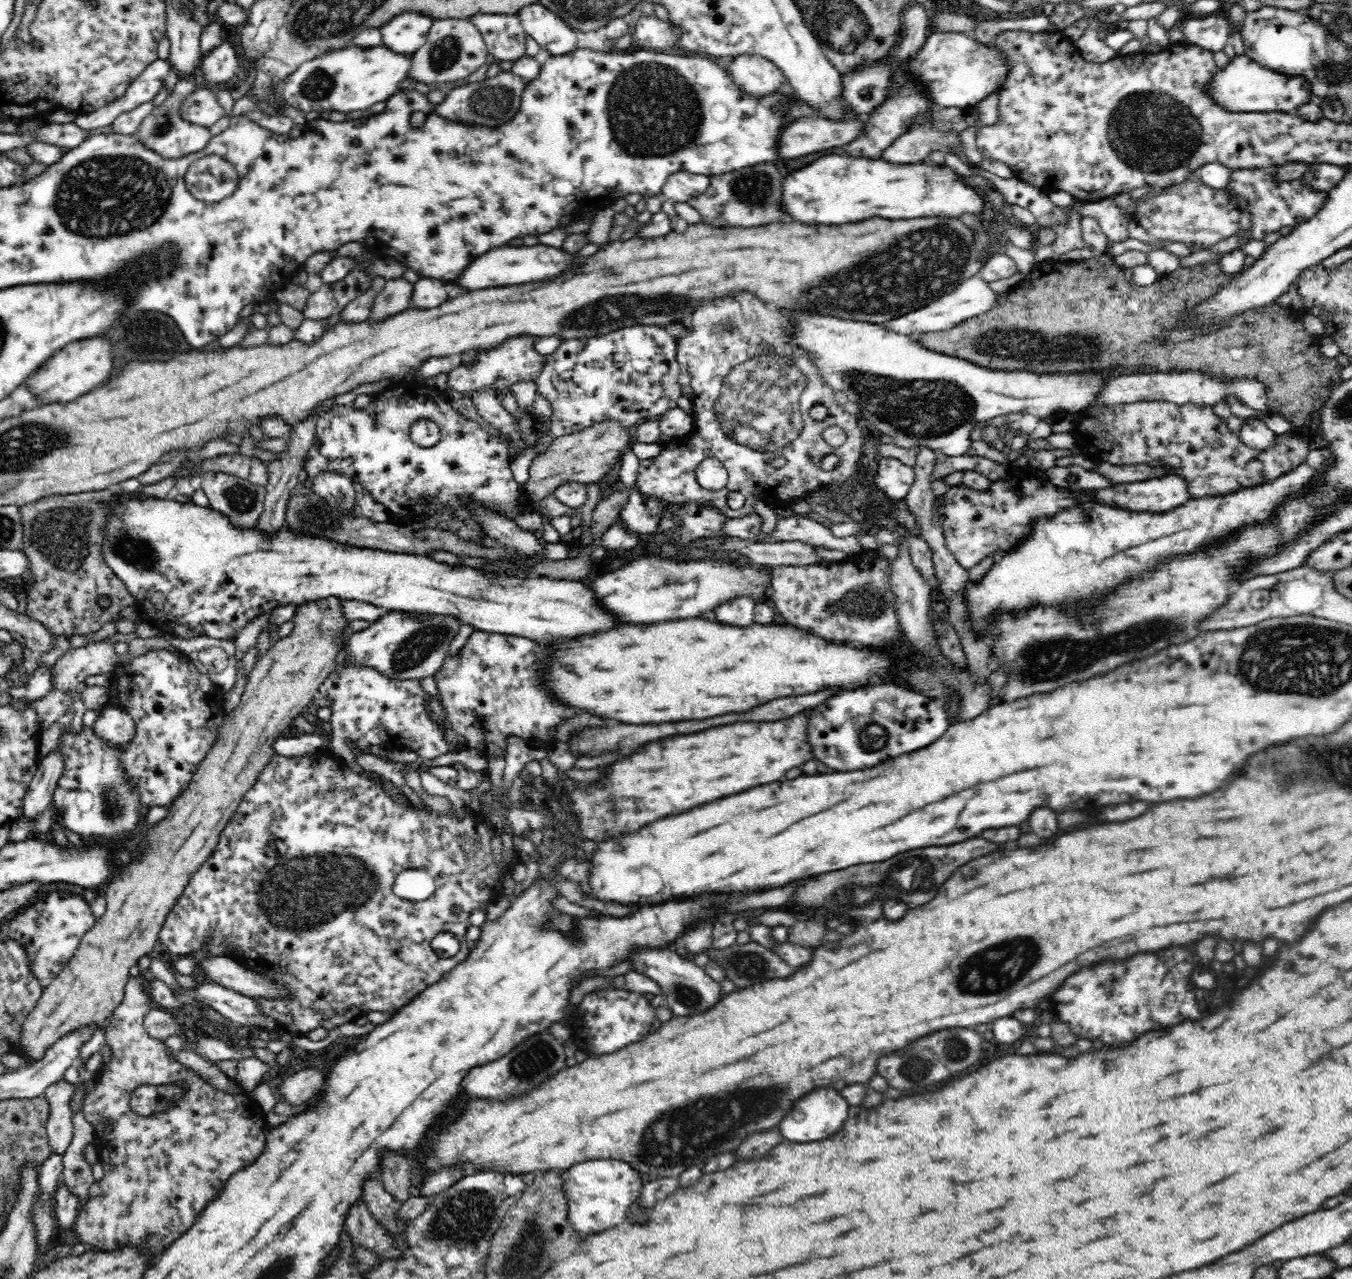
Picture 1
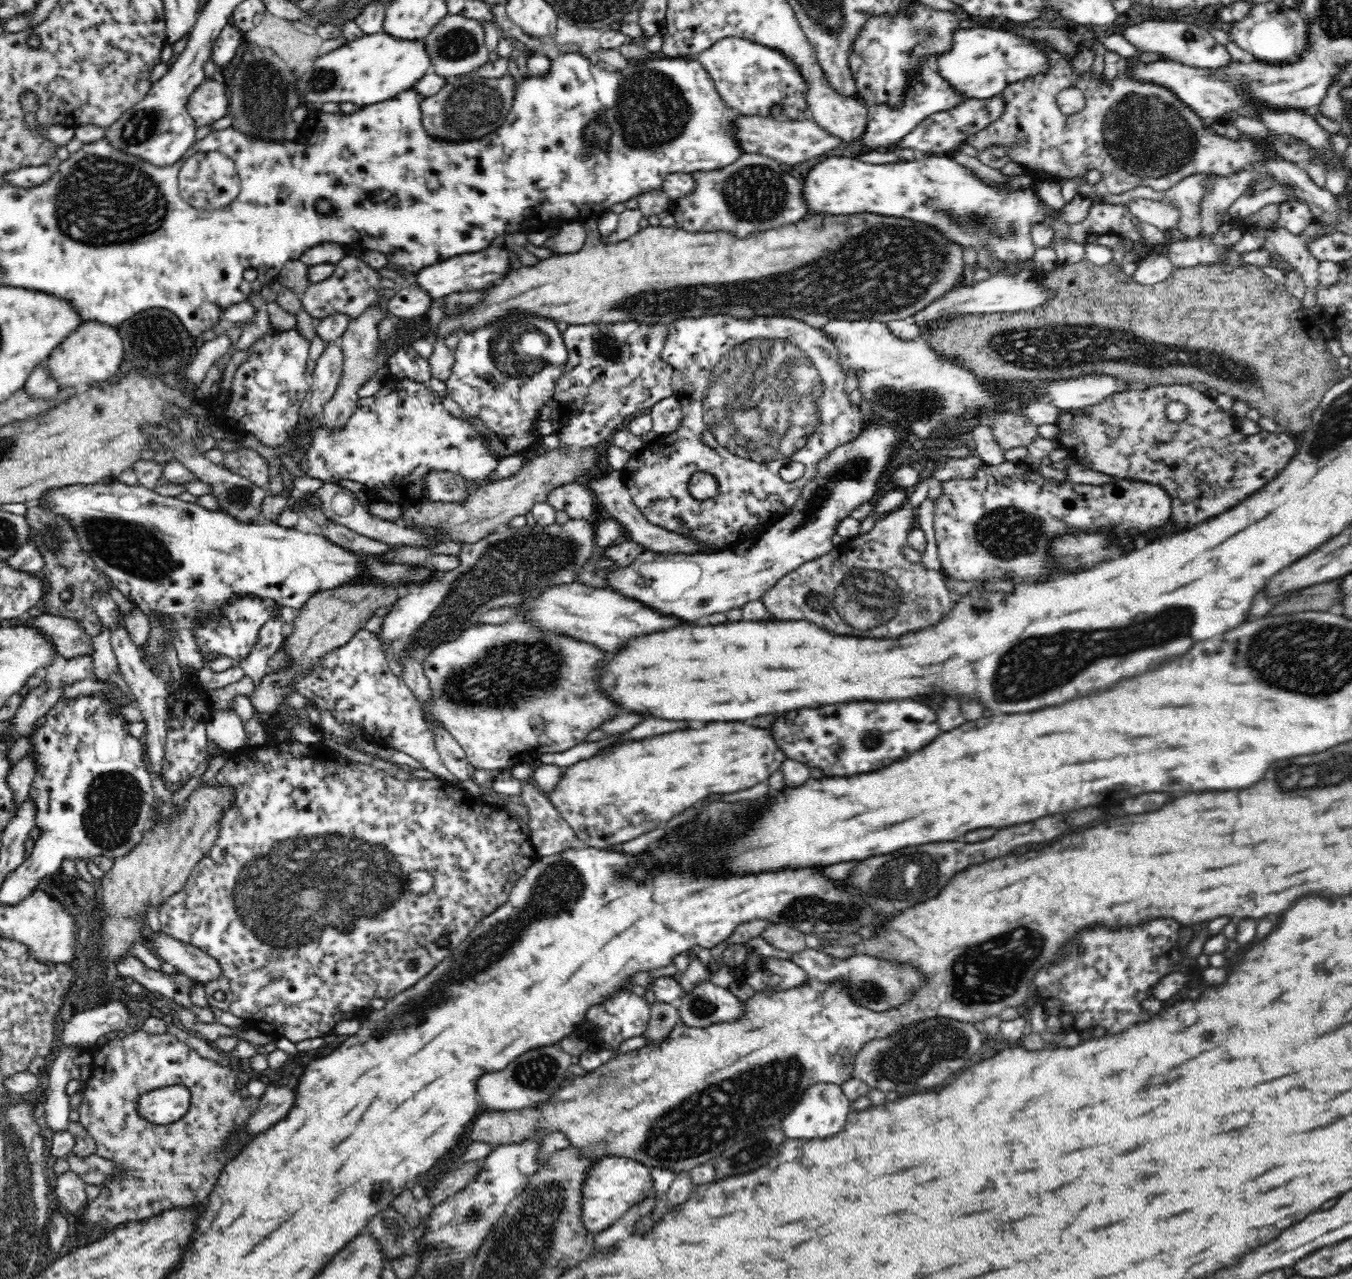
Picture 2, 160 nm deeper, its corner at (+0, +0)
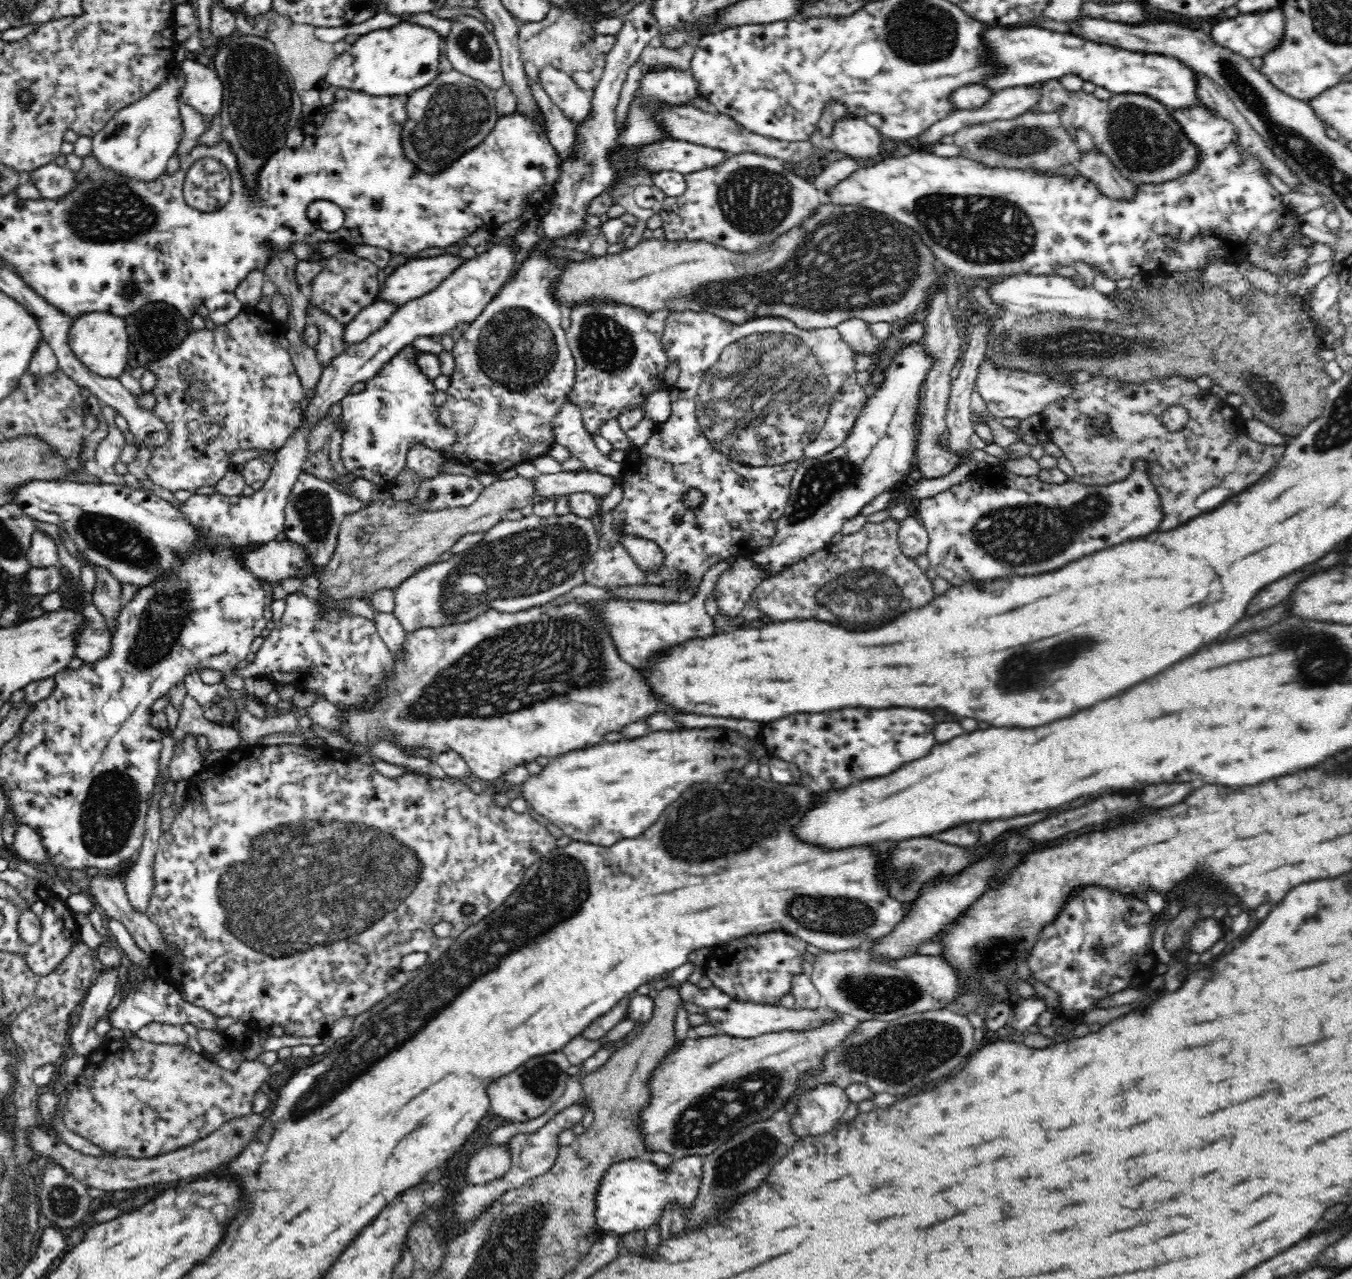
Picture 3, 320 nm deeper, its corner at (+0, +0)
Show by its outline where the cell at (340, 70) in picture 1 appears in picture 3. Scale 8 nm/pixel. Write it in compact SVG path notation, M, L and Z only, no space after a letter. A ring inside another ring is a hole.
M404 20L390 28L372 30L334 58L323 86L359 90L376 96L408 96L437 77L442 39L443 36L432 28Z

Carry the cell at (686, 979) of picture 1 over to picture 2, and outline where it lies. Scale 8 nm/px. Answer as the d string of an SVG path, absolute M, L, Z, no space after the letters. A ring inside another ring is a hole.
M709 981L700 983L682 997L677 1007L682 1024L689 1027L705 1029L713 1024L731 1023L740 1020L746 1012L745 1000Z

